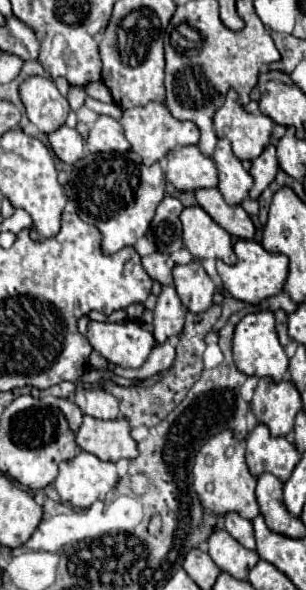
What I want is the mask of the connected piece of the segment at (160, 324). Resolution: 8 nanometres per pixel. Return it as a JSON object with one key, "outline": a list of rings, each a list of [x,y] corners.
{"outline":[[[172,285],[162,287],[162,293],[158,295],[158,303],[154,307],[154,339],[158,345],[162,345],[166,339],[180,335],[184,327],[184,313],[180,305],[180,297]]]}

